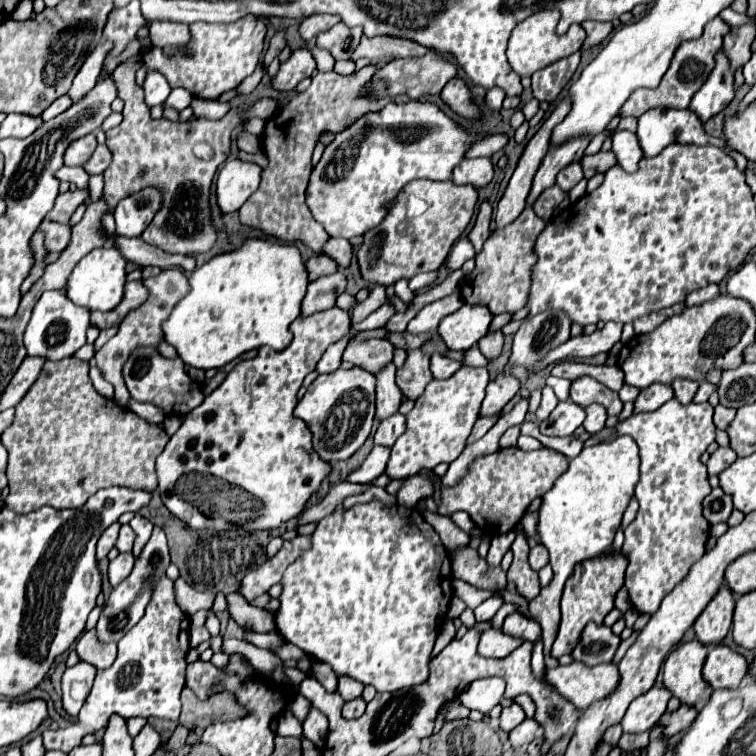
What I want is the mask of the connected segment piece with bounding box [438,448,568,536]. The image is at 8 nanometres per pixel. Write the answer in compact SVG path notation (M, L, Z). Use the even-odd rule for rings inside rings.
M520 448L498 450L478 458L456 488L442 488L442 504L438 506L438 514L450 516L456 510L464 510L486 536L512 532L520 524L530 502L544 496L566 468L568 460L550 448L534 452L524 452Z

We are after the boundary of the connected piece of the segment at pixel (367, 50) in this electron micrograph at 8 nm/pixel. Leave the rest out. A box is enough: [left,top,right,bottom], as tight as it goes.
[352,36,432,60]

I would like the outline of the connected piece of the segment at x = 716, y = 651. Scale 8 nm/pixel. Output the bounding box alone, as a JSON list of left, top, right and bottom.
[702,644,748,690]

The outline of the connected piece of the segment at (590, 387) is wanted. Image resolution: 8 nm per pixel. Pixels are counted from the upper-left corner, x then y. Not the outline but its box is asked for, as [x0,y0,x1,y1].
[570,378,622,416]

